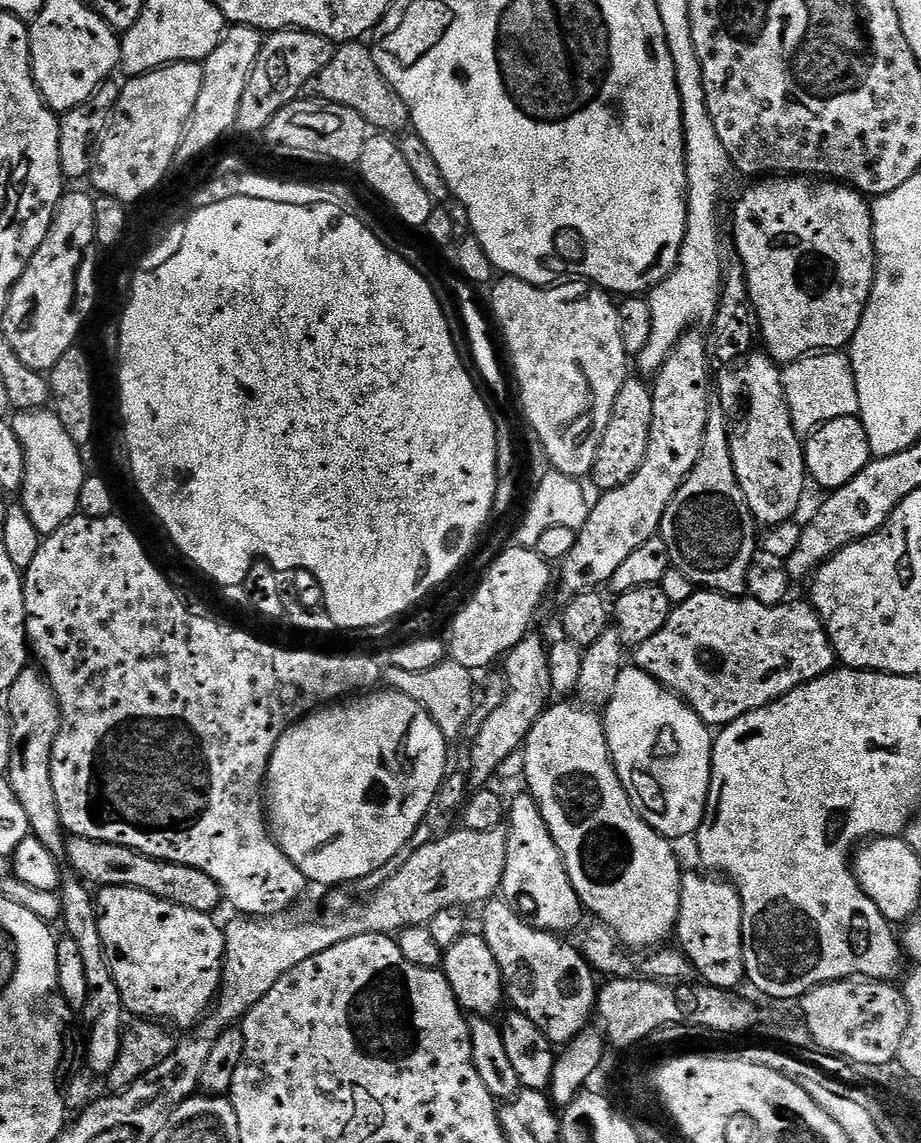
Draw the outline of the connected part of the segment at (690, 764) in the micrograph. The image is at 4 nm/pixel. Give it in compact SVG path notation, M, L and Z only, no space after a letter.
M625 666L618 674L614 698L603 709L602 719L612 765L640 817L673 842L695 834L712 777L714 736L709 725L681 696L635 666Z

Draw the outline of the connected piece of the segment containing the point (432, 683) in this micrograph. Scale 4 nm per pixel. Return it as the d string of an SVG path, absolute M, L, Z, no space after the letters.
M445 658L441 664L434 666L434 670L422 670L419 674L410 674L410 670L389 667L386 672L387 687L394 692L401 692L414 702L418 702L434 718L438 730L450 742L456 742L456 739L464 732L464 727L472 724L472 709L478 703L478 688L472 685L473 669L462 666L450 658Z

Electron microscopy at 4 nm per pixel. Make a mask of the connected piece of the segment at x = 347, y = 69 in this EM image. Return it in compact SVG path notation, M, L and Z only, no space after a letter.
M341 43L333 51L330 62L326 62L326 66L322 66L320 73L312 79L310 88L311 91L316 91L313 93L319 99L328 104L346 106L362 114L369 129L379 130L384 134L400 134L409 127L406 102L402 102L402 98L390 86L390 82L386 82L382 70L378 70L371 47L367 43Z

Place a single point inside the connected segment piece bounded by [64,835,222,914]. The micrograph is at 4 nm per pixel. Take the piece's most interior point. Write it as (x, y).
(106, 864)

